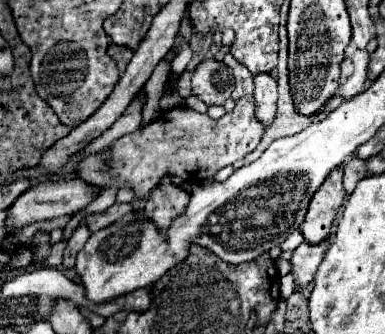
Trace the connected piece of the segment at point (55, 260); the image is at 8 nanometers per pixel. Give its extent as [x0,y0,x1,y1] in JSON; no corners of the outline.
[43,241,65,267]

